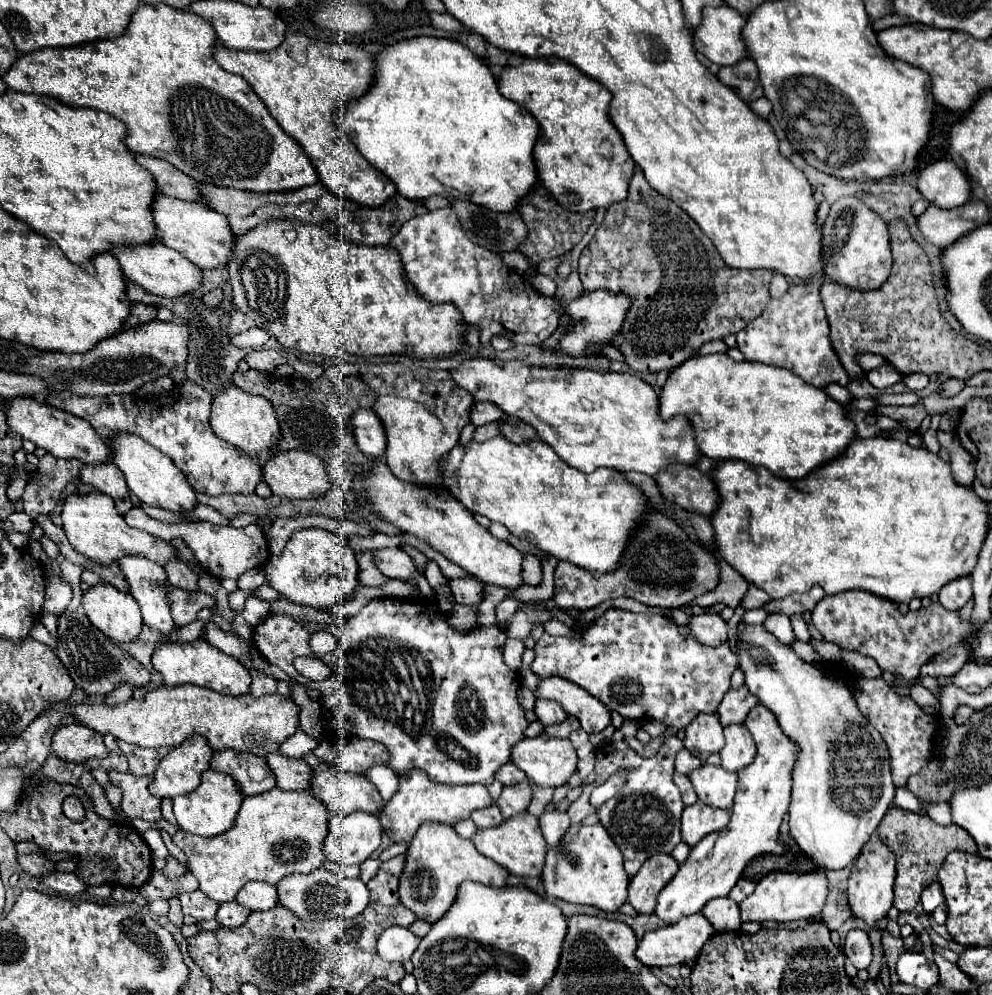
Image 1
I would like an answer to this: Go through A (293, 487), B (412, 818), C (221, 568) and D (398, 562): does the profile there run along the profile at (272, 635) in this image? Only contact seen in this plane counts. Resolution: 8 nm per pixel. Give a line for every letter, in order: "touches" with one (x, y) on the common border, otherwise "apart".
A: apart
B: touches (440, 782)
C: apart
D: touches (427, 598)

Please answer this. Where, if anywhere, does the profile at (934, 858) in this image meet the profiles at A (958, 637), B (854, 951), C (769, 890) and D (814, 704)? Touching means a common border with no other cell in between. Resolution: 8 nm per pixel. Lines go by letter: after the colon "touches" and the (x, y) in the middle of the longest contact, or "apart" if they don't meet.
A: apart
B: apart
C: apart
D: touches (883, 818)

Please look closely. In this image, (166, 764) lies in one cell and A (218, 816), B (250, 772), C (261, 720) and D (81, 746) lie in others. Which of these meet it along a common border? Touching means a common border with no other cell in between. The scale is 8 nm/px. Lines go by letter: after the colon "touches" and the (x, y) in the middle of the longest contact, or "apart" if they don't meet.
A: touches (195, 787)
B: touches (210, 760)
C: touches (193, 735)
D: apart

